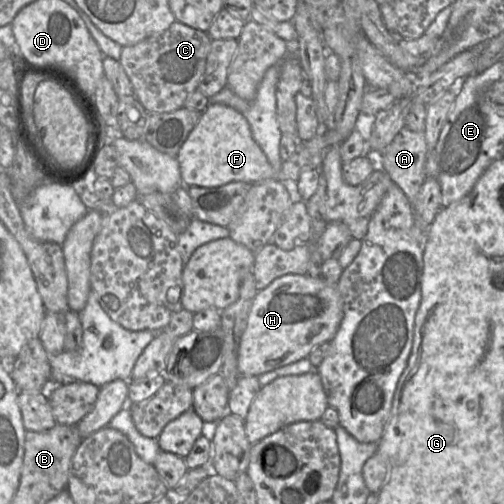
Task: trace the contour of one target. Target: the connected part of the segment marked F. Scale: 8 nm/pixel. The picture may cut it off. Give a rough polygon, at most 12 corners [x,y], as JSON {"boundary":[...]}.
{"boundary":[[210,103],[176,159],[186,187],[297,181],[277,172],[237,110]]}

